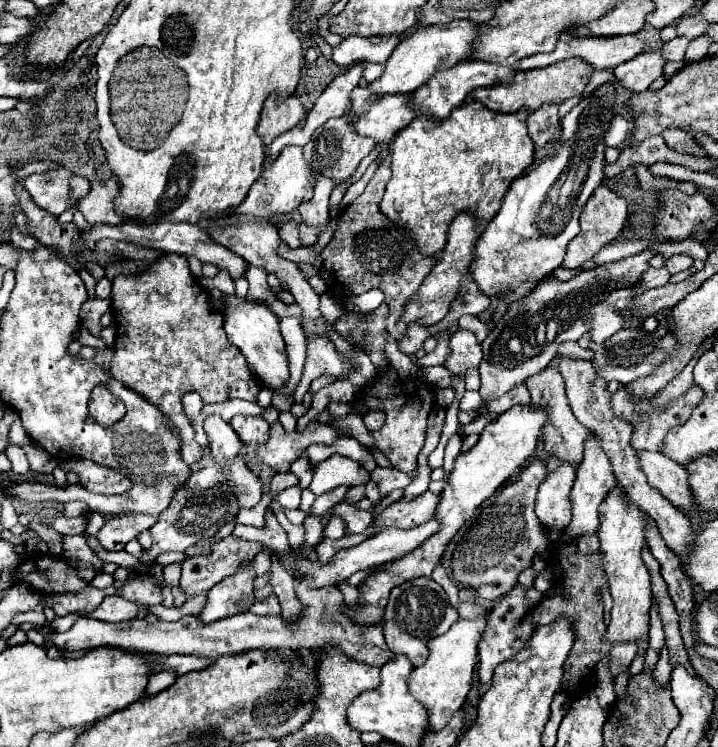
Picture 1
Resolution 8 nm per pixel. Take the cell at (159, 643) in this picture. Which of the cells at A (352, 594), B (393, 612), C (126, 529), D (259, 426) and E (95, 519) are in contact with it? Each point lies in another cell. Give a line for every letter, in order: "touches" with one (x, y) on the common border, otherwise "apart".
A: touches (341, 594)
B: touches (385, 642)
C: apart
D: apart
E: apart

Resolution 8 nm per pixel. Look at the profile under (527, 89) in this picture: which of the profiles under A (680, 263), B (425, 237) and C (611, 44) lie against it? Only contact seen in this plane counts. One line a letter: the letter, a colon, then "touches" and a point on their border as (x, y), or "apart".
A: apart
B: touches (495, 110)
C: touches (558, 61)

